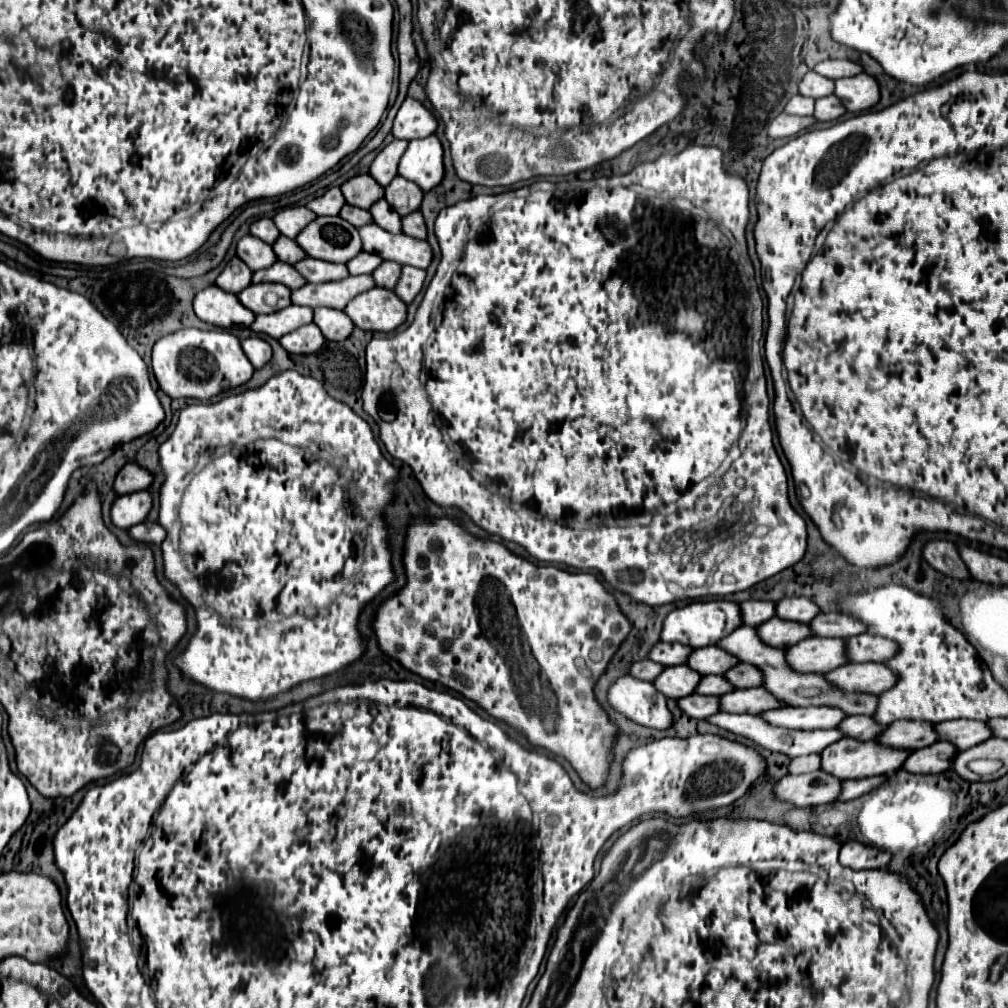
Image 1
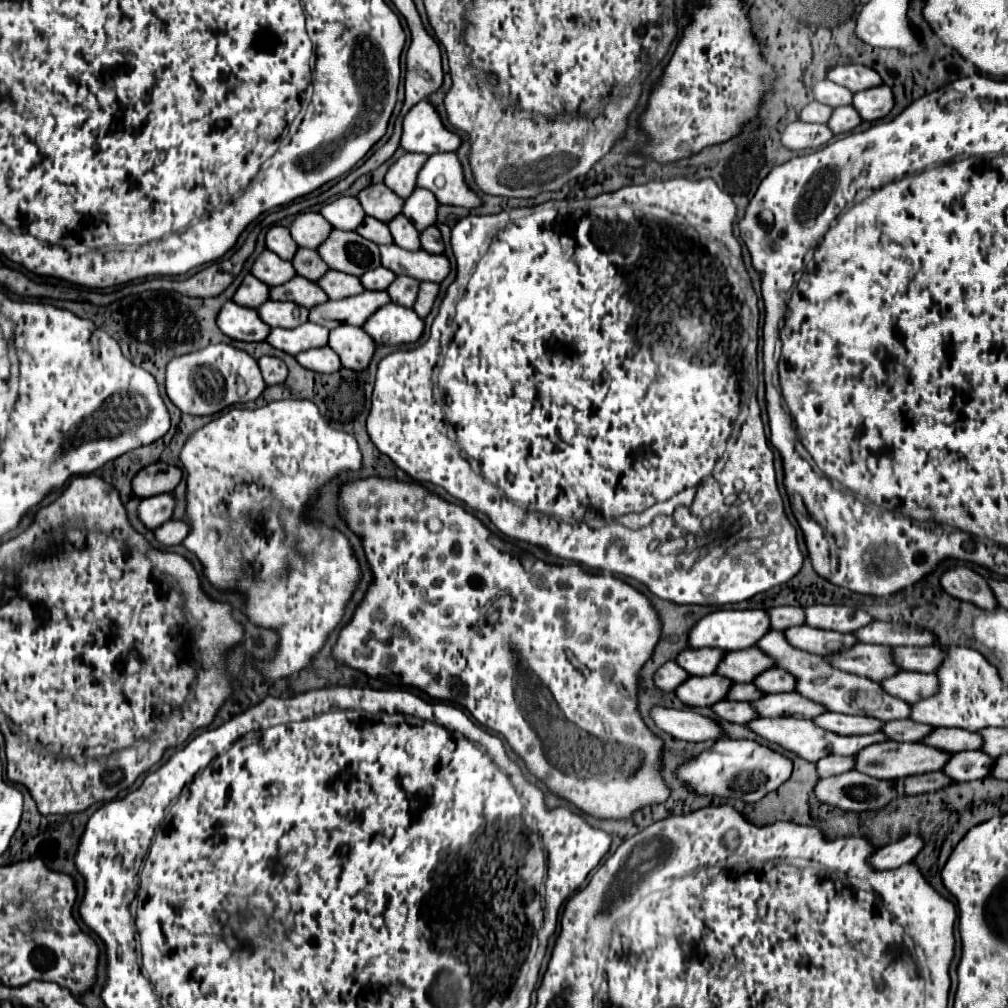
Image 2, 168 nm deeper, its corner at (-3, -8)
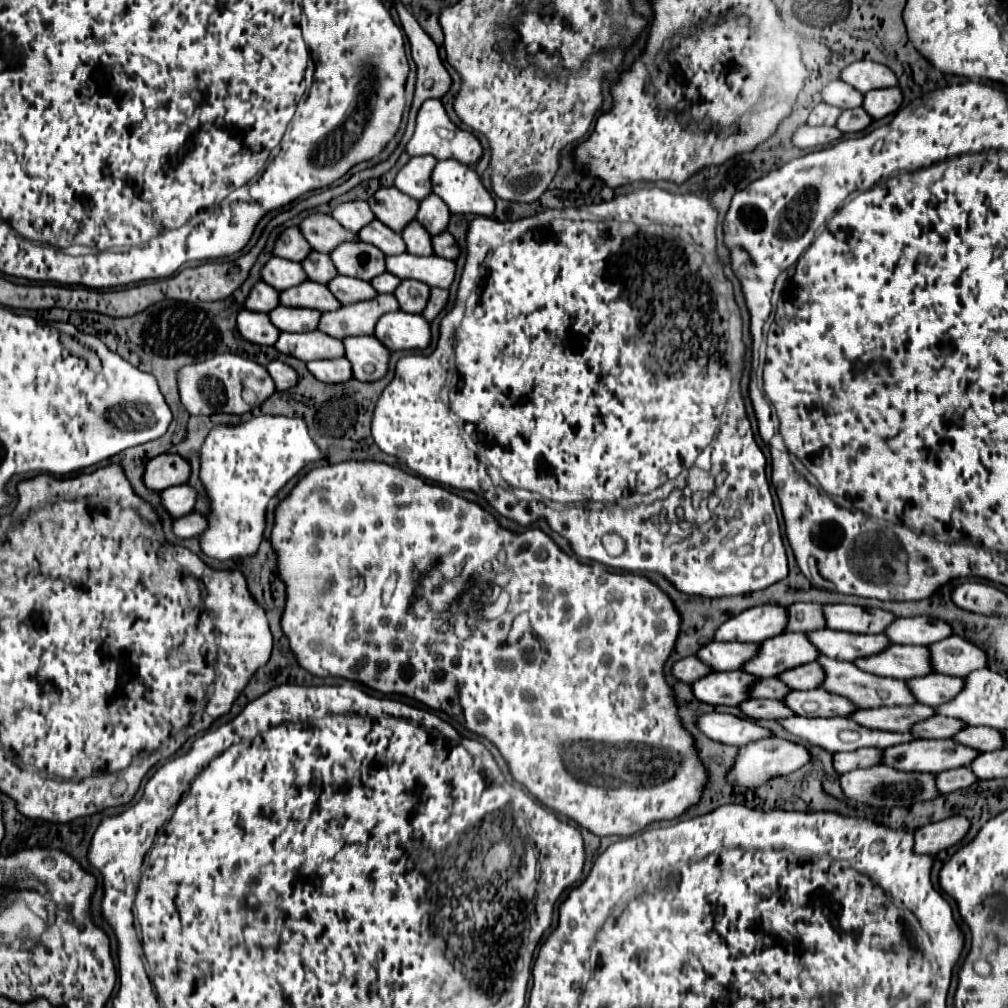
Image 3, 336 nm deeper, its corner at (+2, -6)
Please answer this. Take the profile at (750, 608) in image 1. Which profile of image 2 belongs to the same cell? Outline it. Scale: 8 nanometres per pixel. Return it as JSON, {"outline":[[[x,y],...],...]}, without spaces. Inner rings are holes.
{"outline":[[[776,606],[776,608],[770,608],[766,612],[770,616],[770,628],[776,628],[776,630],[786,630],[786,628],[804,624],[804,610],[802,608]]]}

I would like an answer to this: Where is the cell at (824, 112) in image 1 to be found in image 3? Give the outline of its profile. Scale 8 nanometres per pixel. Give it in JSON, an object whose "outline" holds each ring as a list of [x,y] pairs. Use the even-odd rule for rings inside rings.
{"outline":[[[853,108],[853,110],[845,110],[837,122],[837,128],[841,132],[861,132],[871,124],[871,116],[863,110],[863,108]]]}

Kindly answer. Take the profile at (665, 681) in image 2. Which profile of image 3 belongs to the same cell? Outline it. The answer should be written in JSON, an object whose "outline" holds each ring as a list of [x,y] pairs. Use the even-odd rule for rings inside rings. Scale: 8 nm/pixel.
{"outline":[[[695,656],[683,658],[683,660],[675,662],[675,666],[673,666],[673,676],[687,682],[687,684],[693,684],[695,680],[699,680],[699,678],[703,678],[707,674],[711,674],[711,668],[705,662],[701,662],[699,658],[695,658]]]}

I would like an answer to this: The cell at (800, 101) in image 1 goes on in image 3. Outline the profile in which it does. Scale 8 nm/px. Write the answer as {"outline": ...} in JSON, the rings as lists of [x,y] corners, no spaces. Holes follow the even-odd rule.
{"outline":[[[823,102],[811,112],[807,124],[811,124],[811,126],[835,126],[835,122],[841,116],[841,112],[843,112],[841,108],[835,108],[835,106]]]}

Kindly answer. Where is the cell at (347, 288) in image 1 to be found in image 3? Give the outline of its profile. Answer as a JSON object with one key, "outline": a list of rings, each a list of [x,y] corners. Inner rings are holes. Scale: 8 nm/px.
{"outline":[[[379,294],[373,300],[355,302],[349,306],[341,306],[335,312],[325,312],[319,322],[319,330],[333,338],[347,336],[363,336],[373,334],[377,320],[387,314],[399,310],[399,302],[393,294]]]}

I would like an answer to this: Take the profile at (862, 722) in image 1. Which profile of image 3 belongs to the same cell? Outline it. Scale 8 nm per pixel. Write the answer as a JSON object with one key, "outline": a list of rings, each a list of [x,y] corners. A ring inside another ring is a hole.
{"outline":[[[935,714],[933,718],[929,718],[927,722],[919,722],[919,726],[913,726],[913,734],[917,738],[953,738],[957,732],[961,732],[967,724],[959,718],[951,718],[951,716],[941,716]]]}

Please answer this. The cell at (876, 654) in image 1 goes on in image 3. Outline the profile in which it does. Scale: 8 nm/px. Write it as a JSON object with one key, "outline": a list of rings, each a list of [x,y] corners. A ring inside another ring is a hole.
{"outline":[[[959,636],[935,642],[929,646],[929,650],[935,672],[943,672],[949,676],[967,676],[973,670],[987,668],[987,654]]]}

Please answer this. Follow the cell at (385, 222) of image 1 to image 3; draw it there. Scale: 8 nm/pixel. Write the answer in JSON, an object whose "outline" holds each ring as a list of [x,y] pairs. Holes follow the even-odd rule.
{"outline":[[[411,222],[405,226],[405,230],[401,232],[405,244],[407,244],[407,252],[417,254],[417,256],[431,256],[433,252],[433,244],[431,244],[431,234],[427,230],[423,230],[423,226],[419,222]]]}

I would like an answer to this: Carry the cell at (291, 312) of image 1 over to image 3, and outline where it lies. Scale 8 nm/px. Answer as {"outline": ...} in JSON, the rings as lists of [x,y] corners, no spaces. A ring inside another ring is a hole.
{"outline":[[[321,330],[313,332],[281,332],[275,348],[281,354],[299,358],[303,362],[311,360],[327,360],[327,358],[343,358],[345,346],[341,340],[323,334]]]}

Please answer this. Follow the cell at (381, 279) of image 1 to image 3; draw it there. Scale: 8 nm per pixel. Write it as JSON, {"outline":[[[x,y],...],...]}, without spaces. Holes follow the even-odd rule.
{"outline":[[[403,280],[401,286],[395,290],[395,296],[403,312],[421,314],[429,302],[429,286],[419,280]]]}

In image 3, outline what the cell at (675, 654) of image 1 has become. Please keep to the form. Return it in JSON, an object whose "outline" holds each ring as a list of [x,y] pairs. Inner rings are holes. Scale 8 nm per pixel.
{"outline":[[[711,642],[699,650],[699,658],[713,670],[739,670],[759,652],[759,642]]]}

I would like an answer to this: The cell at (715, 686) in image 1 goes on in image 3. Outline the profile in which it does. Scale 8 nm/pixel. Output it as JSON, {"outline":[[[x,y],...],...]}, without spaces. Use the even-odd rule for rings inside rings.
{"outline":[[[761,678],[749,690],[751,698],[777,698],[777,700],[783,700],[789,692],[791,688],[787,688],[787,684],[781,682],[779,678]]]}

